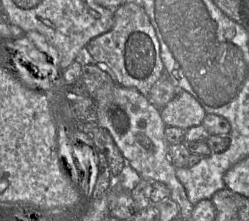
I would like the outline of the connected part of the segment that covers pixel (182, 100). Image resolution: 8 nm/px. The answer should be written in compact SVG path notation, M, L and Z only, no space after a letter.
M180 91L164 108L160 110L166 126L187 130L202 124L205 118L204 108L187 91Z

